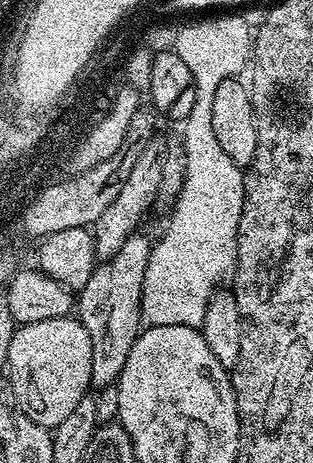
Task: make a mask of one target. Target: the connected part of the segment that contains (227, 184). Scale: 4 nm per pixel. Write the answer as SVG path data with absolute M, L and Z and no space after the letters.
M217 46L209 56L187 56L183 58L187 70L191 70L191 78L195 86L195 106L191 106L191 114L183 121L185 133L181 136L181 144L185 147L183 159L185 163L185 179L180 181L180 192L173 205L173 213L169 216L169 225L165 233L158 238L150 250L147 262L146 277L143 278L141 315L146 325L155 326L191 326L200 328L209 299L213 296L220 280L228 281L237 271L237 231L245 205L245 178L242 165L231 162L227 158L223 146L215 139L215 129L211 123L211 102L215 102L215 90L219 87L217 80Z

